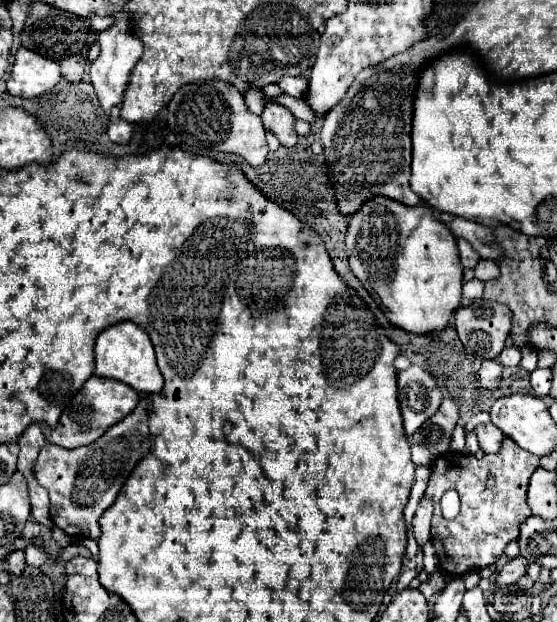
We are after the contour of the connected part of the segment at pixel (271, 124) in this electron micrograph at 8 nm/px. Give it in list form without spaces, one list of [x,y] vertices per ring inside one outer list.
[[[278,103],[266,105],[262,113],[262,123],[266,131],[272,131],[278,137],[278,141],[282,143],[282,147],[294,147],[298,141],[298,135],[294,131],[294,119],[296,117]]]

